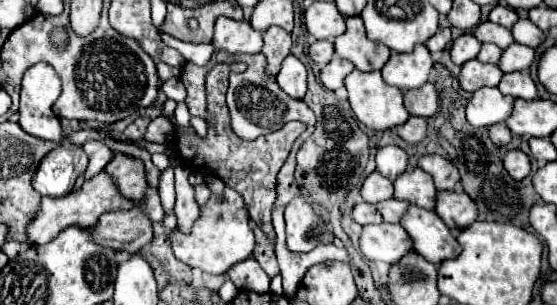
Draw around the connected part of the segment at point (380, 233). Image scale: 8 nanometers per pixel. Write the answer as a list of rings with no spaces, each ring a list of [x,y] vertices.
[[[398,223],[366,225],[360,235],[360,251],[368,261],[384,261],[392,265],[412,251],[412,243]]]

